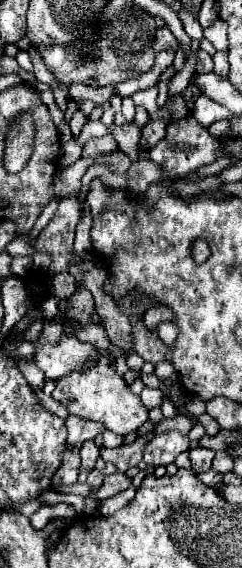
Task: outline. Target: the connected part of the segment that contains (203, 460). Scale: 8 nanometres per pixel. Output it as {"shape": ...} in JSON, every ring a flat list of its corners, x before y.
{"shape":[[196,447,188,451,190,455,190,463,194,471,208,471,212,469,212,459,214,459,214,451,212,449,204,449,204,447]]}

